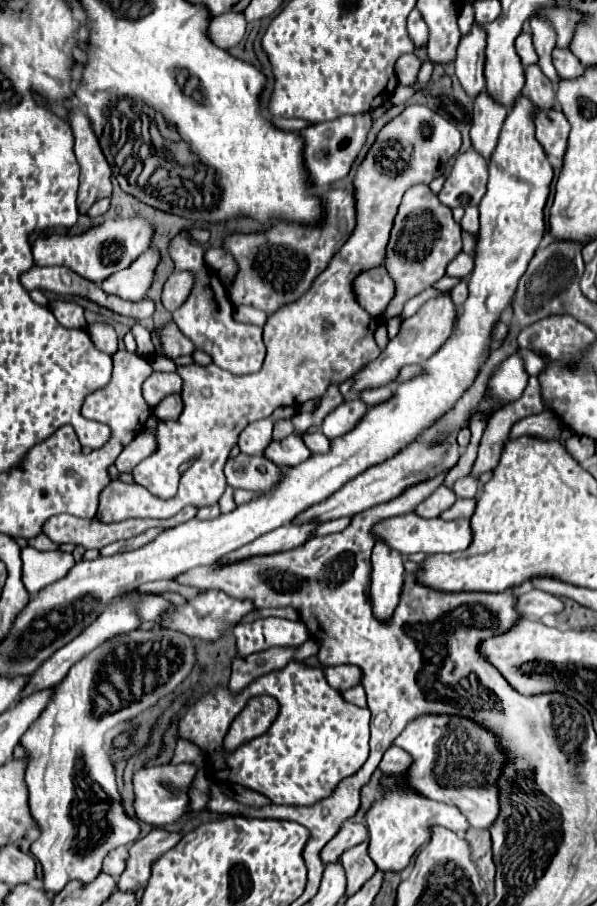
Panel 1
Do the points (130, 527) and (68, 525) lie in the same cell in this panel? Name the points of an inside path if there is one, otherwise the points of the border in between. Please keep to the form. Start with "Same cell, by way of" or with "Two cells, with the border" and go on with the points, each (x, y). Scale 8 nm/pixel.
Same cell, by way of (110, 529)

